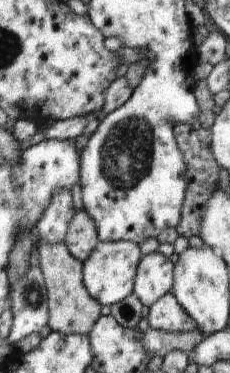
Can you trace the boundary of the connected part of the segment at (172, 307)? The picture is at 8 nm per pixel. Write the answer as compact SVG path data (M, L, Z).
M172 292L165 293L160 300L151 305L146 318L152 329L186 331L195 327L192 316L187 314Z

